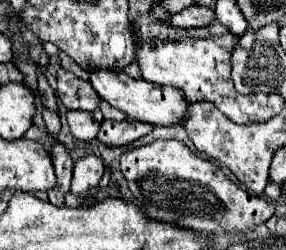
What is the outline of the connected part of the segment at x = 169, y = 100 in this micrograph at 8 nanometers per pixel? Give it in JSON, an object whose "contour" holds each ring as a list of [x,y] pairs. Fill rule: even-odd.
{"contour":[[[105,69],[93,71],[89,81],[101,99],[105,99],[113,107],[121,109],[129,119],[151,123],[151,125],[163,125],[163,127],[173,127],[173,125],[185,123],[189,103],[185,101],[185,95],[177,87],[143,83],[143,79],[131,79],[123,71],[105,71]]]}

